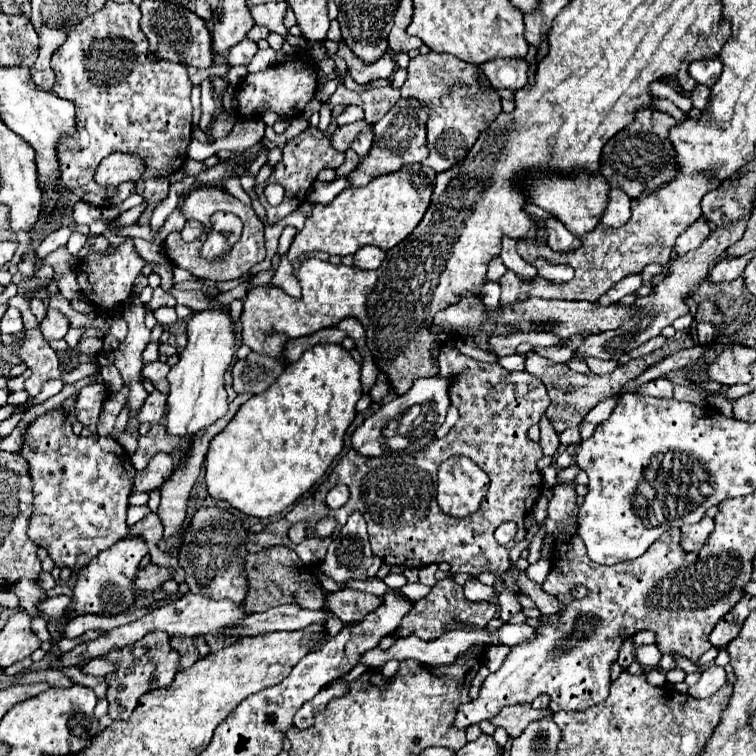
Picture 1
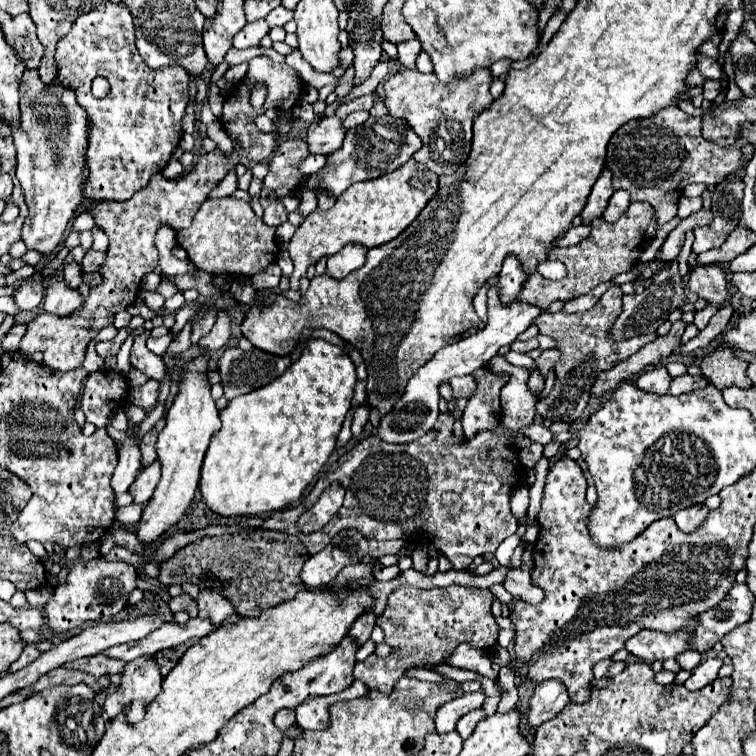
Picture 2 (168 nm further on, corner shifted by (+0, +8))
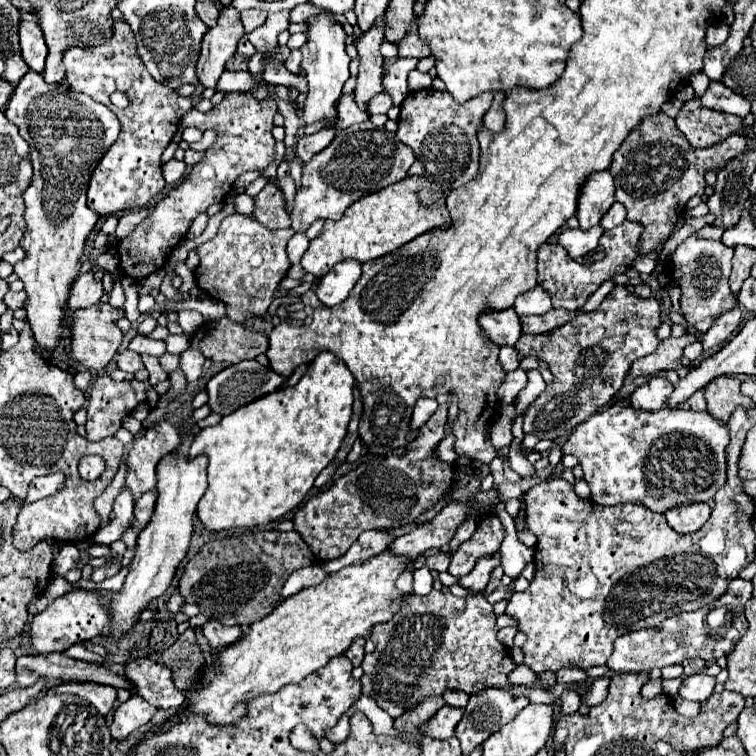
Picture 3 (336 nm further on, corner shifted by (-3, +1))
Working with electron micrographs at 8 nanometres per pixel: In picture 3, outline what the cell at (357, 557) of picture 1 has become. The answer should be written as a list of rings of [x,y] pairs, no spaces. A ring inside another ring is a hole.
[[[311,565],[311,567],[303,567],[303,569],[297,569],[289,575],[287,583],[283,585],[283,599],[285,597],[291,597],[293,593],[299,593],[301,589],[305,587],[311,587],[311,585],[319,585],[329,573],[325,571],[323,565]]]

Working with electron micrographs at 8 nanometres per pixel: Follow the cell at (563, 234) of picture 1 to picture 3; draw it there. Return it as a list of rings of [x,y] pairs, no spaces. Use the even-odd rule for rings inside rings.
[[[565,227],[559,235],[559,245],[565,247],[571,257],[579,257],[579,255],[593,251],[597,247],[597,241],[599,241],[601,235],[603,235],[601,227],[593,227],[591,231]]]

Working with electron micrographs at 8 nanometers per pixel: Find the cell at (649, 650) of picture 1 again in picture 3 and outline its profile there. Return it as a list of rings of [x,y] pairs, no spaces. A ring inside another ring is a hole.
[[[735,579],[725,597],[717,599],[711,607],[701,607],[693,613],[675,615],[663,621],[655,629],[639,629],[631,635],[623,635],[615,641],[615,651],[607,661],[607,667],[615,673],[649,673],[653,667],[679,665],[687,659],[699,657],[703,661],[715,661],[717,657],[729,655],[735,643],[745,635],[749,623],[745,619],[745,603],[751,599],[751,583]]]

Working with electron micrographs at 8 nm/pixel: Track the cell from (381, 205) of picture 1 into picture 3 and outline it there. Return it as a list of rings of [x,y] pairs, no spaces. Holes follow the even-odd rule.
[[[411,175],[379,193],[371,193],[355,201],[339,221],[329,219],[321,233],[309,243],[309,249],[301,259],[301,267],[305,273],[323,277],[335,263],[343,259],[351,257],[365,263],[383,257],[433,227],[447,227],[449,221],[451,217],[441,187],[429,179]]]

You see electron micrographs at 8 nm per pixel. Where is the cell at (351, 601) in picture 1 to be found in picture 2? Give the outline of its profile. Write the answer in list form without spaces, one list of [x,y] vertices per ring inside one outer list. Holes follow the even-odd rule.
[[[368,612],[368,614],[362,614],[350,628],[348,636],[352,636],[352,640],[356,640],[356,644],[366,644],[370,640],[370,634],[372,634],[372,628],[374,628],[374,614]]]

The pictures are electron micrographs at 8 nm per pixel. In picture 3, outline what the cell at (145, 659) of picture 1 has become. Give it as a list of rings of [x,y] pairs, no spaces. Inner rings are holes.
[[[133,693],[127,703],[121,703],[115,709],[113,723],[111,723],[113,739],[121,741],[121,739],[129,737],[141,725],[147,725],[155,713],[157,713],[157,709],[149,701],[141,699],[141,695],[137,695],[137,693]]]

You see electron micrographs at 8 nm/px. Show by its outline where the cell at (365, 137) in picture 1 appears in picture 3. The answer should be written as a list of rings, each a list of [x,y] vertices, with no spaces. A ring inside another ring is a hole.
[[[343,95],[341,101],[339,101],[339,111],[337,111],[337,127],[339,129],[347,129],[351,125],[357,125],[357,123],[363,123],[367,121],[369,115],[367,111],[359,109],[353,95]]]

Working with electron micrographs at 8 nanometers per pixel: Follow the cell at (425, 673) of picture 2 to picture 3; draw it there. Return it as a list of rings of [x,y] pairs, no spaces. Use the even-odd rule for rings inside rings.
[[[447,690],[443,694],[443,698],[445,699],[447,705],[460,708],[466,707],[469,701],[469,695],[462,691],[458,692]]]

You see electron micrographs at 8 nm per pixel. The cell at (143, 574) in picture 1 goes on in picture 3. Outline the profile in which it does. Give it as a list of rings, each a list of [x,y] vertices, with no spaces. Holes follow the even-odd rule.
[[[245,531],[243,535],[231,535],[205,543],[185,565],[179,581],[179,593],[187,603],[195,603],[209,619],[217,619],[223,625],[251,625],[265,619],[275,609],[275,605],[281,603],[281,589],[287,577],[295,569],[309,567],[313,563],[315,557],[297,531]]]

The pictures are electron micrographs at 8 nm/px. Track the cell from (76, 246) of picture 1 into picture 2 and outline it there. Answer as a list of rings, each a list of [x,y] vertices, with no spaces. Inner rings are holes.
[[[82,212],[82,214],[78,214],[78,216],[74,218],[74,230],[78,230],[78,232],[92,230],[94,226],[96,226],[94,216],[92,216],[92,214],[88,214],[88,212]]]

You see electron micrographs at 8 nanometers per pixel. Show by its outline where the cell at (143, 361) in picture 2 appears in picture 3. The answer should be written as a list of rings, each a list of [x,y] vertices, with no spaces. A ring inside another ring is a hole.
[[[127,349],[127,351],[123,351],[123,353],[117,357],[117,367],[119,367],[121,371],[127,371],[127,373],[137,373],[137,371],[143,369],[145,365],[143,365],[143,359],[141,359],[139,353]]]

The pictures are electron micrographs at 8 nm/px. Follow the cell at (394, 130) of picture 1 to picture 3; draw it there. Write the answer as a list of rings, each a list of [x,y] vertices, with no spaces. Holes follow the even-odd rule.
[[[367,121],[339,129],[333,143],[317,153],[303,169],[301,189],[295,195],[295,209],[291,213],[293,231],[307,231],[317,217],[341,219],[345,209],[357,199],[405,179],[413,161],[413,151],[385,127],[373,127]]]

